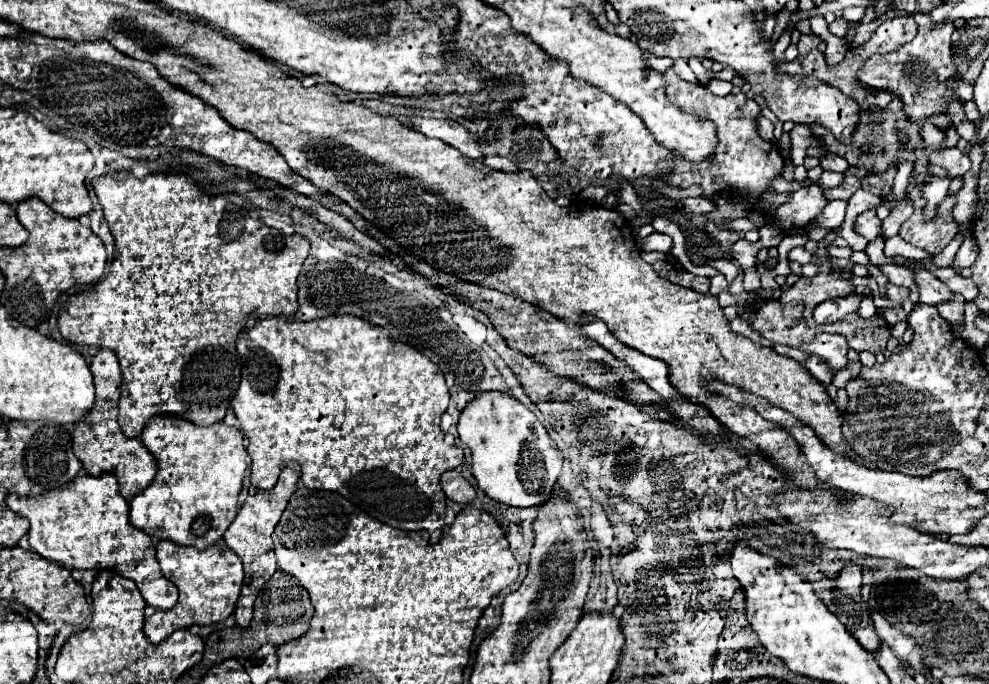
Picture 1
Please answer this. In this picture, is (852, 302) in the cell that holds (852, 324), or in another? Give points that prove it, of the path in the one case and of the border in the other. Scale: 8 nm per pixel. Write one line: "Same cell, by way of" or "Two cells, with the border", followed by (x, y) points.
Two cells, with the border (820, 326), (822, 324), (835, 323), (835, 321), (840, 321), (841, 319), (843, 319), (843, 317), (846, 317), (848, 314), (857, 312)

